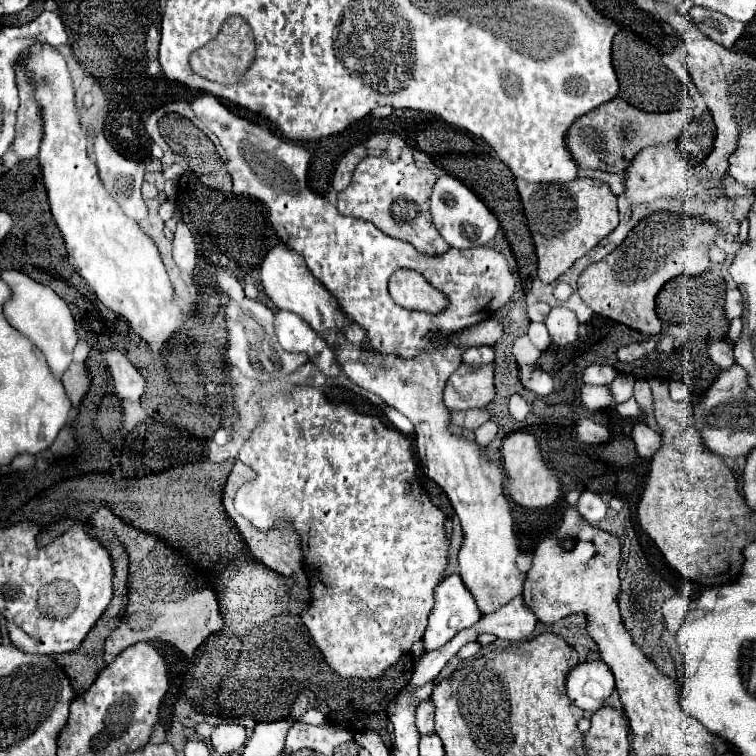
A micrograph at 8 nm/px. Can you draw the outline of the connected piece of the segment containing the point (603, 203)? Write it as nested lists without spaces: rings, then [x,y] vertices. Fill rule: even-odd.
[[[517,179],[517,191],[525,207],[525,217],[529,221],[529,229],[533,235],[539,267],[537,275],[543,283],[557,281],[579,257],[587,255],[603,237],[607,237],[619,223],[619,211],[617,211],[617,197],[611,193],[609,185],[599,179],[575,179],[569,183],[527,183],[523,179]]]

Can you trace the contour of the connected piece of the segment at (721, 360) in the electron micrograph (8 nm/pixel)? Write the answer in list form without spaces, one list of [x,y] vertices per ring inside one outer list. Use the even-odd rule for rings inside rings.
[[[723,337],[723,339],[707,341],[707,355],[717,367],[729,369],[733,365],[733,343],[731,343],[731,339]]]

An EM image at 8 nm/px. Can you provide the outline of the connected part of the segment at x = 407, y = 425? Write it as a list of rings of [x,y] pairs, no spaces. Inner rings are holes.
[[[383,405],[381,407],[381,411],[383,411],[383,415],[401,431],[401,433],[405,433],[405,435],[413,435],[415,433],[415,429],[413,429],[413,423],[405,417],[405,415],[401,415],[399,411],[395,411],[393,407],[389,407],[389,405]]]

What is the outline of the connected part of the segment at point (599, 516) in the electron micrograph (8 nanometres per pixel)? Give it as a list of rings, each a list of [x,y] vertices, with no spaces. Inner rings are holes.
[[[583,491],[579,501],[577,501],[577,509],[579,513],[591,523],[591,525],[597,525],[605,519],[607,515],[607,503],[601,499],[601,495],[597,493],[591,493],[591,491]]]

